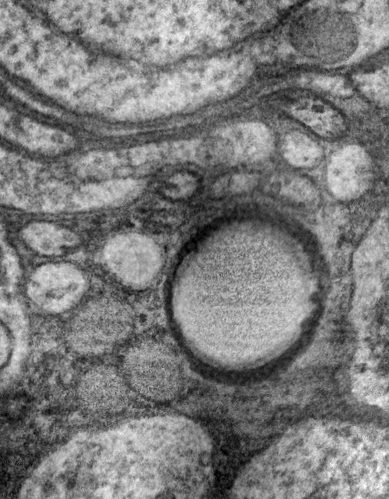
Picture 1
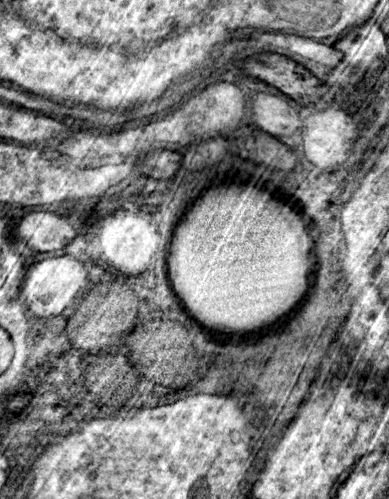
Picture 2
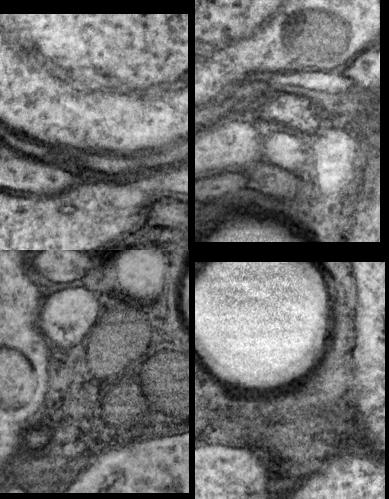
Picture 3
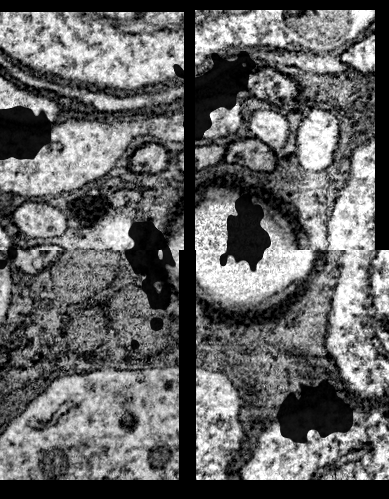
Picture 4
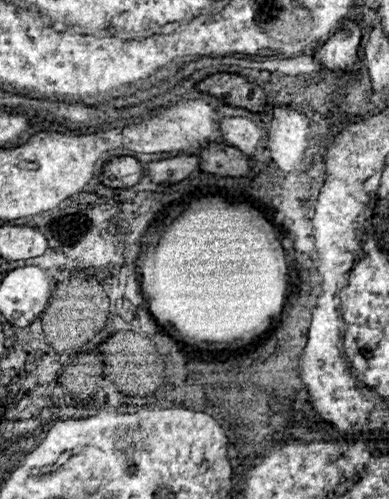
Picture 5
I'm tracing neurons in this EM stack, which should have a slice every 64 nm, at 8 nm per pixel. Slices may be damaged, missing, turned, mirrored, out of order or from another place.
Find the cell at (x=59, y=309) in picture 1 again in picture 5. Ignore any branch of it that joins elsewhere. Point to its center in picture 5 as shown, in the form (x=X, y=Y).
(x=23, y=295)

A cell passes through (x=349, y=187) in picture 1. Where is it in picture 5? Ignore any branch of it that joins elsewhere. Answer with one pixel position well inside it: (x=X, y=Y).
(x=289, y=130)

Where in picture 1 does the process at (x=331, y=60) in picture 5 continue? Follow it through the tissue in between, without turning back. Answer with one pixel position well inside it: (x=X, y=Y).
(x=382, y=87)

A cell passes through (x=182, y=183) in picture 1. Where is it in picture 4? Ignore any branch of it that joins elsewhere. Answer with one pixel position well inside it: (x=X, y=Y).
(x=151, y=159)

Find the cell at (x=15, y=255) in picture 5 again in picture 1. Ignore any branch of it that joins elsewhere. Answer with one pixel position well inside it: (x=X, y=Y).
(x=48, y=239)

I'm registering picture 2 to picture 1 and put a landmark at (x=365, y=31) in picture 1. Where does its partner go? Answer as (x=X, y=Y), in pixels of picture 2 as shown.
(x=348, y=1)

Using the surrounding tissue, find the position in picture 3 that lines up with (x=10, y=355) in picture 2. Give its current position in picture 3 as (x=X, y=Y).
(x=33, y=385)

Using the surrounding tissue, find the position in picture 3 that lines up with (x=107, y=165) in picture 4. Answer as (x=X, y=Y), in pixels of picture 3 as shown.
(x=119, y=222)

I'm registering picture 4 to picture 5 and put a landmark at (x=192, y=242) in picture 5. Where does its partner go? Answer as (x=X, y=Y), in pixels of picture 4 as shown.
(x=207, y=230)

